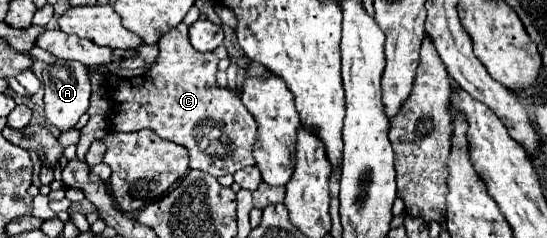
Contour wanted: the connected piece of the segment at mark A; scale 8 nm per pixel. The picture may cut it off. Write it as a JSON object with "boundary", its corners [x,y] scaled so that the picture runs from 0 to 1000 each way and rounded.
{"boundary":[[[99,256],[95,273],[80,282],[77,298],[77,349],[80,349],[80,466],[88,492],[88,525],[102,534],[106,550],[124,550],[132,542],[143,500],[157,475],[161,433],[165,433],[165,324],[161,324],[161,282],[139,256]]]}

